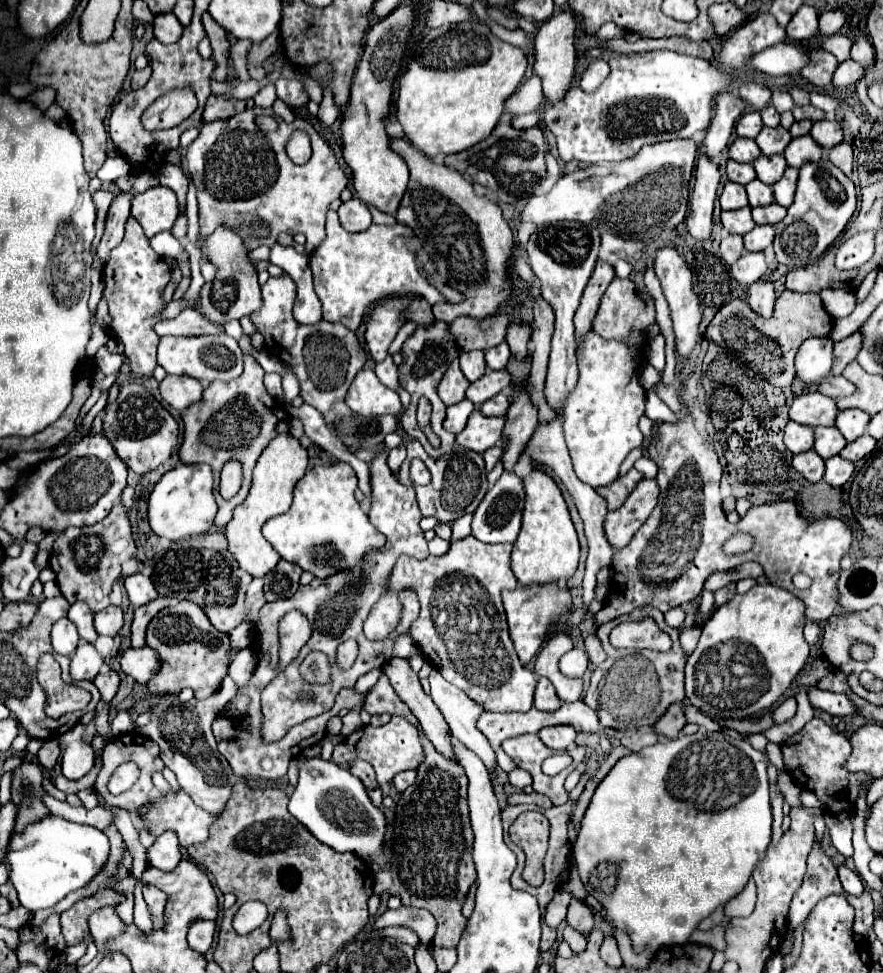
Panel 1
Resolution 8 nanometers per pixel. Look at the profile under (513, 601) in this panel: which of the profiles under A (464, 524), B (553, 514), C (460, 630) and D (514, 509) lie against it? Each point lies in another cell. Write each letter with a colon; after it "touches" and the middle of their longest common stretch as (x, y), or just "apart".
A: apart
B: touches (536, 585)
C: touches (507, 626)
D: apart

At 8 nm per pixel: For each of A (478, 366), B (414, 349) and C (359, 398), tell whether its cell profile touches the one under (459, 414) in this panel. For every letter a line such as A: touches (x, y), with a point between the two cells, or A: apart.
A: apart
B: touches (443, 426)
C: apart

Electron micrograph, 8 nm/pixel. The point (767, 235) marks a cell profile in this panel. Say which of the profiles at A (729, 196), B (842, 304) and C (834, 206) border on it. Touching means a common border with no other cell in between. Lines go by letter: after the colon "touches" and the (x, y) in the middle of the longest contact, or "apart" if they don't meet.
A: apart
B: apart
C: touches (774, 235)

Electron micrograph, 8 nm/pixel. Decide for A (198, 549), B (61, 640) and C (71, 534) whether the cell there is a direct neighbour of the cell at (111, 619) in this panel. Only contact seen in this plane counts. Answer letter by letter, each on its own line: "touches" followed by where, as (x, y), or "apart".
A: apart
B: apart
C: touches (102, 609)

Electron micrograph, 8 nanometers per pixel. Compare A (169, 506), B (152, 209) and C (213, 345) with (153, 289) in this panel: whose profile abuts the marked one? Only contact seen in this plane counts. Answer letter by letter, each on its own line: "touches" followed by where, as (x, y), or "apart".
A: apart
B: touches (140, 226)
C: touches (157, 352)

